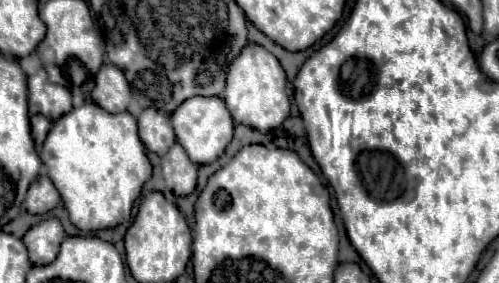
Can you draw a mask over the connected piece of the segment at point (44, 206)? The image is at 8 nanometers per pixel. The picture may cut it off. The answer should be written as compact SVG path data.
M40 174L30 184L24 206L30 214L44 214L44 212L50 212L52 208L56 208L58 202L60 202L60 194L58 194L56 186L50 182L50 178L46 174Z

